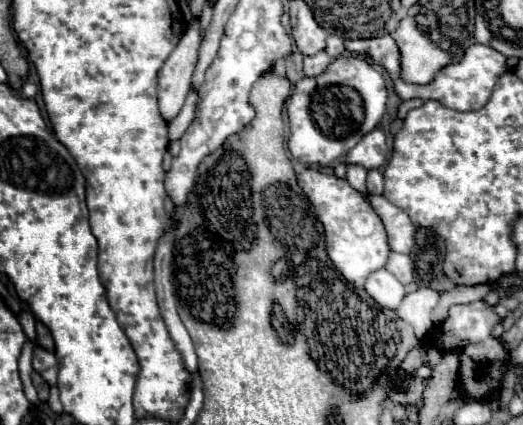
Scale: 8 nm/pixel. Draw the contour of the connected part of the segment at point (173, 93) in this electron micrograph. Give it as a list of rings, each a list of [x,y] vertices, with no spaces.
[[[195,17],[191,19],[185,35],[159,71],[159,111],[167,123],[177,117],[191,89],[191,75],[197,63],[199,41],[201,23]]]

